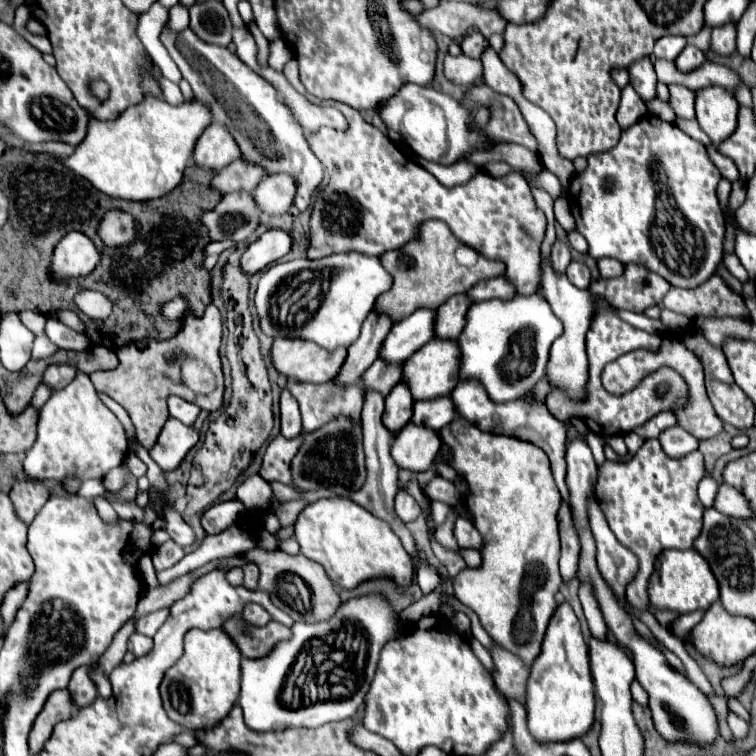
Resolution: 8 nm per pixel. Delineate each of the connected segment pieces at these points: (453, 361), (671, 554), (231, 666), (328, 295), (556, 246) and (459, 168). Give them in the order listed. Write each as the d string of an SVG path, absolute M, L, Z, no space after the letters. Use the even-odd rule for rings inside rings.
M434 338L424 348L416 350L404 362L404 376L402 380L408 384L414 400L430 400L436 396L446 396L460 380L460 344L458 340L444 340Z
M690 548L690 550L666 550L660 554L658 566L650 578L648 594L654 606L674 610L678 614L688 614L694 610L708 610L720 598L720 588L708 562L694 548Z
M198 630L186 634L182 658L164 674L160 694L170 720L186 730L208 730L228 716L240 690L240 650L224 636L224 630Z
M346 252L346 254L332 254L322 260L292 260L292 262L278 262L268 268L268 272L260 278L256 288L256 310L260 316L260 328L268 336L284 336L284 338L306 338L322 348L348 348L360 334L362 322L366 320L368 312L374 308L374 302L380 294L384 294L392 286L392 276L384 270L380 256L368 256L362 252ZM302 270L312 270L312 280L308 292L290 306L286 316L286 324L272 324L270 316L270 298L276 294L278 286L290 278L300 274Z
M556 238L556 242L552 244L552 254L550 254L550 258L552 258L552 266L556 268L556 272L560 272L560 274L564 274L566 272L566 266L570 264L570 246L564 242L564 240L558 240Z
M416 156L416 162L428 170L432 176L436 176L436 180L448 188L452 186L460 186L460 184L466 184L476 172L478 172L478 166L470 164L470 162L460 162L460 164L453 164L444 166L438 163L430 162Z

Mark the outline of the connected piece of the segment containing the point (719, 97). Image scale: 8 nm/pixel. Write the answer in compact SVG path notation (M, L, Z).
M712 86L696 92L696 118L716 146L736 130L738 108L738 100L726 88Z

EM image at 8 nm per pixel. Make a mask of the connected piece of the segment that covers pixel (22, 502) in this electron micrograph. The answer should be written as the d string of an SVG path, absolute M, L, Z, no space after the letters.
M20 480L14 482L10 488L10 500L14 504L16 516L30 526L34 516L40 512L40 508L48 502L50 488L44 486L40 480Z

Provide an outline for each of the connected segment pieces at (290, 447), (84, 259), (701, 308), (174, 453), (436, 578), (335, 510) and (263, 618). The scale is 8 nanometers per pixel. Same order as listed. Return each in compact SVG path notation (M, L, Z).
M282 434L276 436L276 438L268 444L268 448L266 448L266 452L264 452L264 460L262 460L262 466L260 466L258 474L260 474L268 484L272 484L272 482L282 482L282 484L286 484L286 486L296 488L296 486L292 484L290 462L292 462L292 458L296 456L296 452L298 452L300 446L302 446L302 438L300 438L300 436L298 436L298 438L292 438L292 440L286 440Z
M82 232L66 234L54 250L52 274L58 278L80 278L88 276L100 260L98 250Z
M720 276L714 280L706 280L694 290L684 288L670 288L664 296L664 306L668 310L682 312L688 318L698 316L734 316L734 318L748 318L748 308L744 298L736 294Z
M170 418L162 428L162 434L156 446L152 448L150 456L164 472L170 472L180 466L180 462L186 458L188 450L198 442L198 438L200 432L196 432L192 426L186 426L180 420Z
M430 564L418 568L416 576L418 576L418 586L420 586L422 594L430 594L430 592L442 582L440 572L438 572L434 566L430 566Z
M322 498L322 500L312 502L310 506L306 506L296 520L296 540L302 548L302 554L306 558L322 564L324 570L328 572L328 576L332 578L332 582L336 582L344 590L352 590L358 584L362 584L366 580L376 580L376 578L390 578L400 588L408 588L412 584L414 570L408 570L410 566L406 566L406 558L404 558L404 568L402 568L402 552L406 554L406 550L402 548L400 538L392 532L388 522L372 516L368 510L364 510L362 506L358 506L352 500Z
M250 602L250 604L244 606L242 616L244 616L244 620L248 624L254 624L254 626L264 626L264 624L268 624L272 620L272 616L268 614L268 610L264 606L260 606L260 604L254 604L254 602Z

